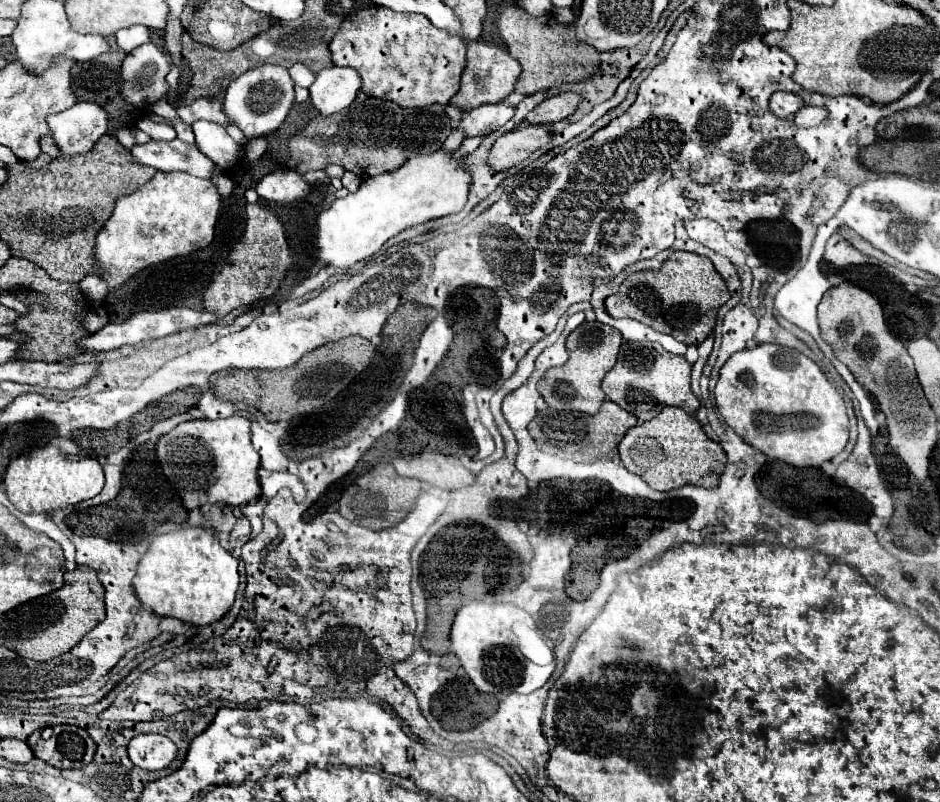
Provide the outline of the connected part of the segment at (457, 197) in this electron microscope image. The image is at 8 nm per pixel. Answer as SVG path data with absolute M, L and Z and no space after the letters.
M441 150L427 156L419 154L417 158L409 158L409 162L405 162L399 170L369 178L369 182L361 184L357 192L337 198L319 214L317 262L325 266L351 268L353 264L375 254L401 230L459 212L467 202L469 184L471 176L461 168L461 162Z

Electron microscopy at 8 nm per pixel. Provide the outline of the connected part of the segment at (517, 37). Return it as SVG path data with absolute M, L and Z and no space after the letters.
M507 6L499 12L497 20L497 32L503 38L509 54L517 58L523 72L515 84L515 92L523 96L533 96L537 92L547 92L551 88L557 88L567 82L583 82L597 74L601 58L599 52L577 40L575 36L575 24L563 24L557 22L555 16L531 16L519 6Z

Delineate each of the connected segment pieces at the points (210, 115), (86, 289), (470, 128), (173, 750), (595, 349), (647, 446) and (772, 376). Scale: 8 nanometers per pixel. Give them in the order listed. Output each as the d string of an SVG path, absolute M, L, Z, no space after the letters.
M199 98L189 106L179 106L177 108L179 120L185 124L193 124L197 120L211 120L221 126L231 124L223 114L221 114L221 98Z
M87 276L85 280L79 282L79 286L81 286L81 292L83 292L93 304L101 302L101 300L109 294L109 288L105 286L105 282L103 282L99 276Z
M505 100L497 104L485 104L475 110L469 110L463 114L459 130L463 130L465 138L471 136L487 136L495 132L501 124L505 124L509 118L513 118L515 108L509 106Z
M139 734L127 746L133 764L145 770L165 770L177 758L177 746L163 734Z
M583 322L567 336L567 352L569 360L563 366L549 368L545 376L537 382L539 394L545 398L545 402L555 410L577 410L585 414L595 414L605 400L605 394L601 390L601 382L609 368L615 366L617 352L621 346L621 332L601 324L601 322Z
M673 406L663 408L653 420L627 430L619 442L619 456L629 472L641 476L655 490L671 490L685 484L715 488L727 462L723 448L705 434L703 426L685 410Z
M759 344L753 350L741 350L733 354L719 370L715 400L721 418L739 434L741 440L767 454L769 458L783 460L797 468L819 468L823 462L839 454L849 438L849 418L841 394L831 386L831 382L813 360L787 346Z

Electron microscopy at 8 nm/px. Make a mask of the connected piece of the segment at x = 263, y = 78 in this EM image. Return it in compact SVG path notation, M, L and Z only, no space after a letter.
M265 64L243 72L227 86L223 98L223 112L245 134L247 140L267 138L285 122L294 101L294 82L287 68Z

